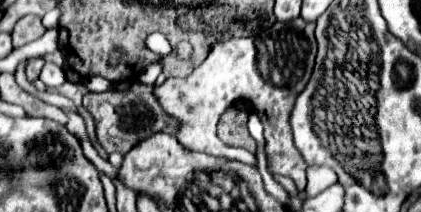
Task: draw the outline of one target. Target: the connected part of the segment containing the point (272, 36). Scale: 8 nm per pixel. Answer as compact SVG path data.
M294 18L290 22L276 22L272 28L268 28L268 38L258 40L256 38L230 38L228 42L216 42L212 50L208 52L208 58L188 76L188 78L166 78L162 86L154 86L154 96L164 108L166 114L172 118L178 118L178 132L174 134L180 144L184 144L190 150L206 152L212 156L224 156L222 140L217 136L217 124L222 113L235 102L250 102L256 106L258 116L264 127L266 138L266 158L268 158L268 170L272 174L288 176L298 182L298 190L306 188L306 162L302 160L300 152L292 144L292 130L290 130L290 110L294 106L296 96L304 90L314 58L316 58L316 40L314 40L314 22L304 22L302 18Z

